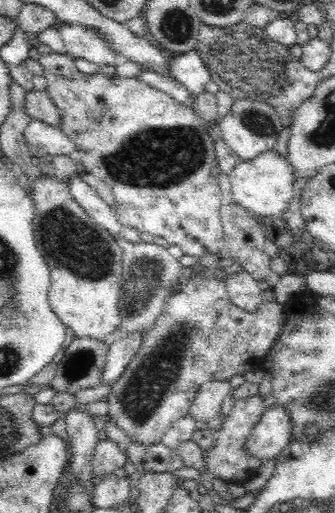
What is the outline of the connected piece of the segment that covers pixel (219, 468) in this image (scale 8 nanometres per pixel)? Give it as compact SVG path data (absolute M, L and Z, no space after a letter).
M258 394L249 398L235 400L229 417L221 425L221 429L211 431L209 429L196 430L192 439L202 448L203 456L206 457L205 466L215 478L227 483L245 484L254 476L254 472L261 468L263 461L246 451L245 443L254 425L261 419L265 411L263 398Z

